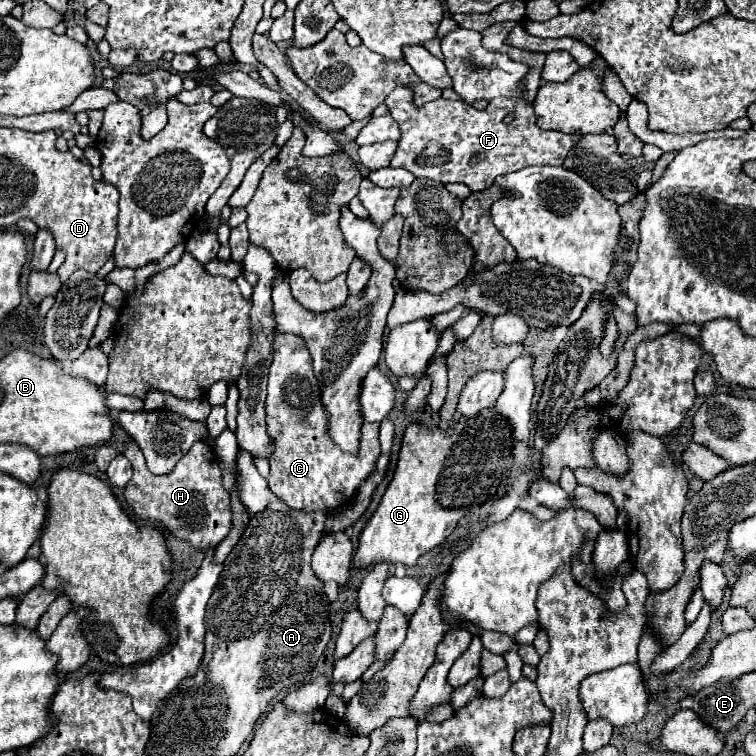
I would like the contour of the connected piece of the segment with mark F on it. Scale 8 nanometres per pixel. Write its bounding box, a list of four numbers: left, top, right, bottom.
[385,86,575,192]

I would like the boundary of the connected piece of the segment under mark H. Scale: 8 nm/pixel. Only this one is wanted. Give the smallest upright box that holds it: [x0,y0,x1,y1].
[121,438,233,552]

